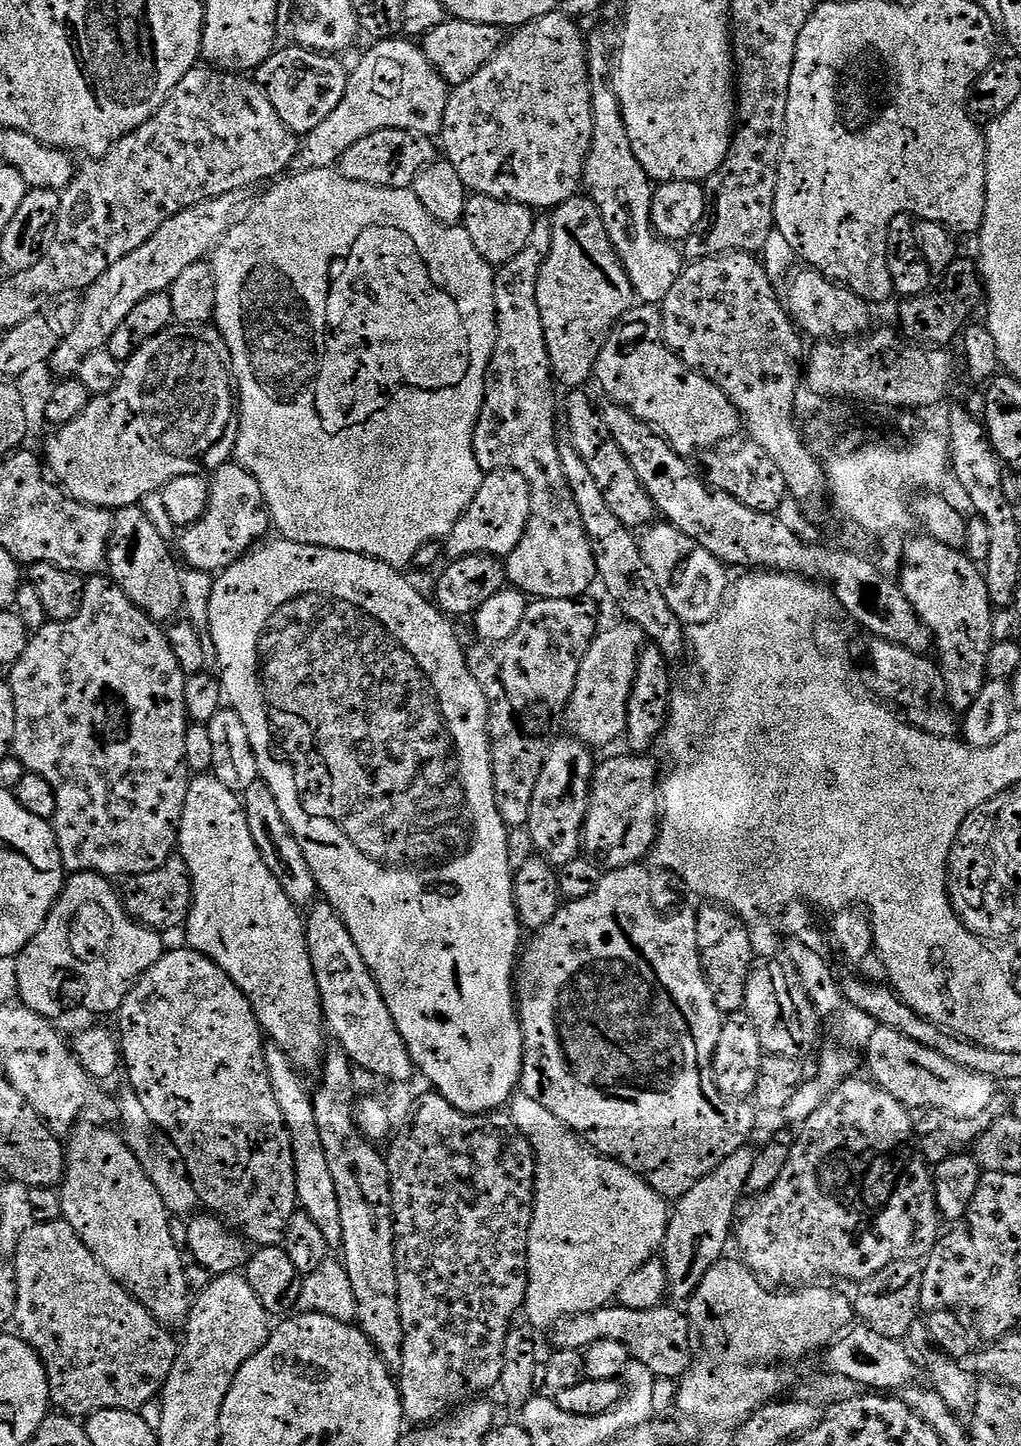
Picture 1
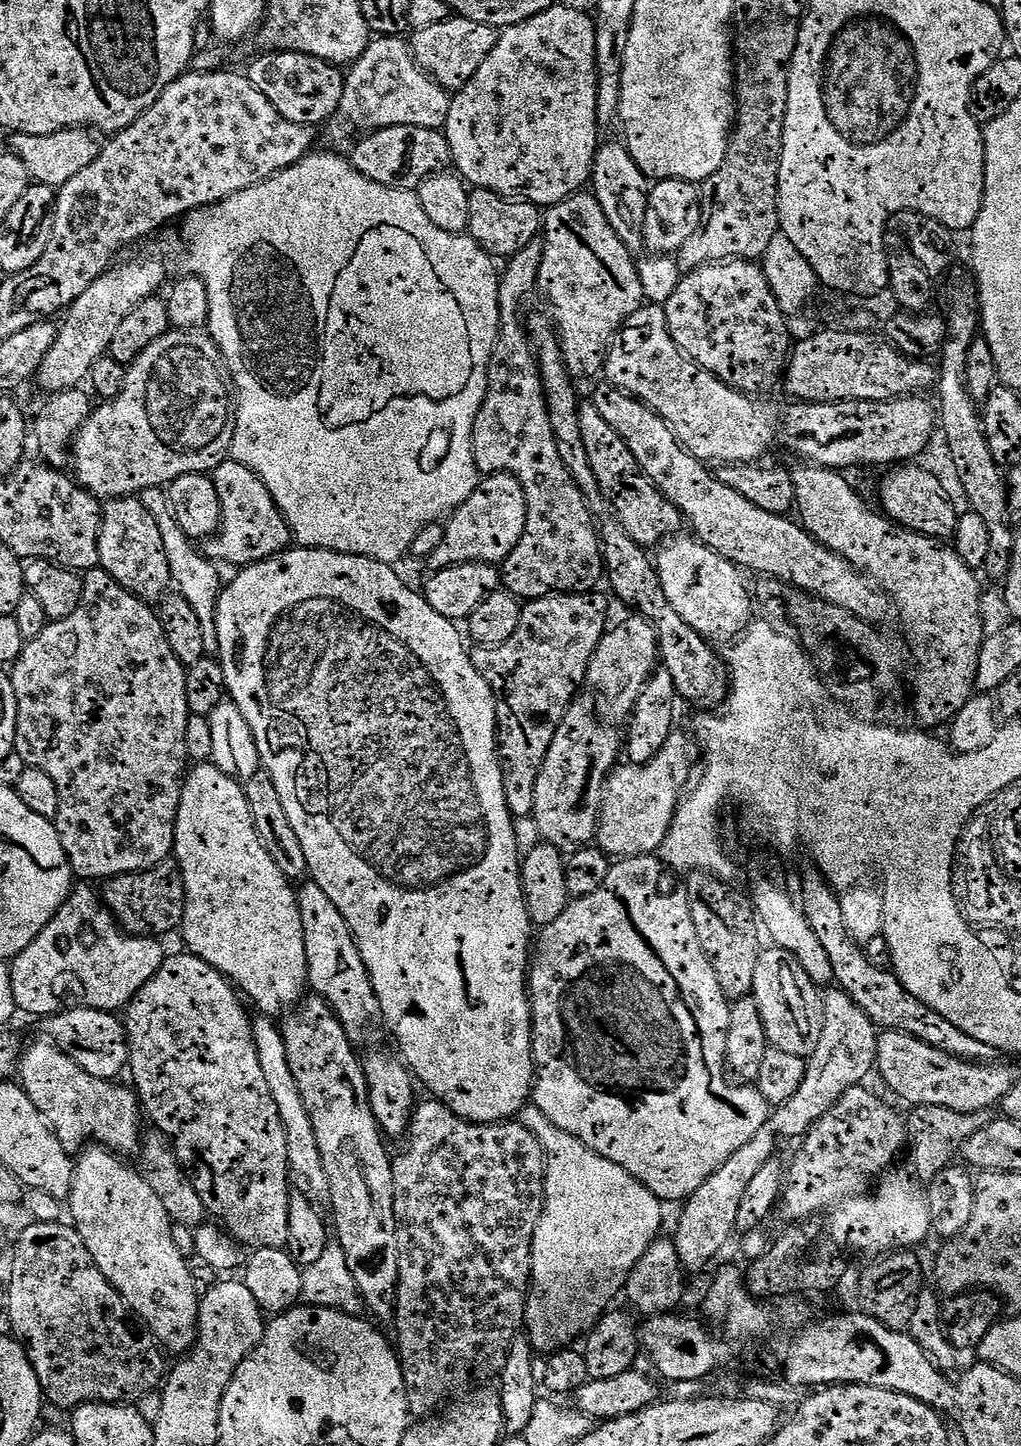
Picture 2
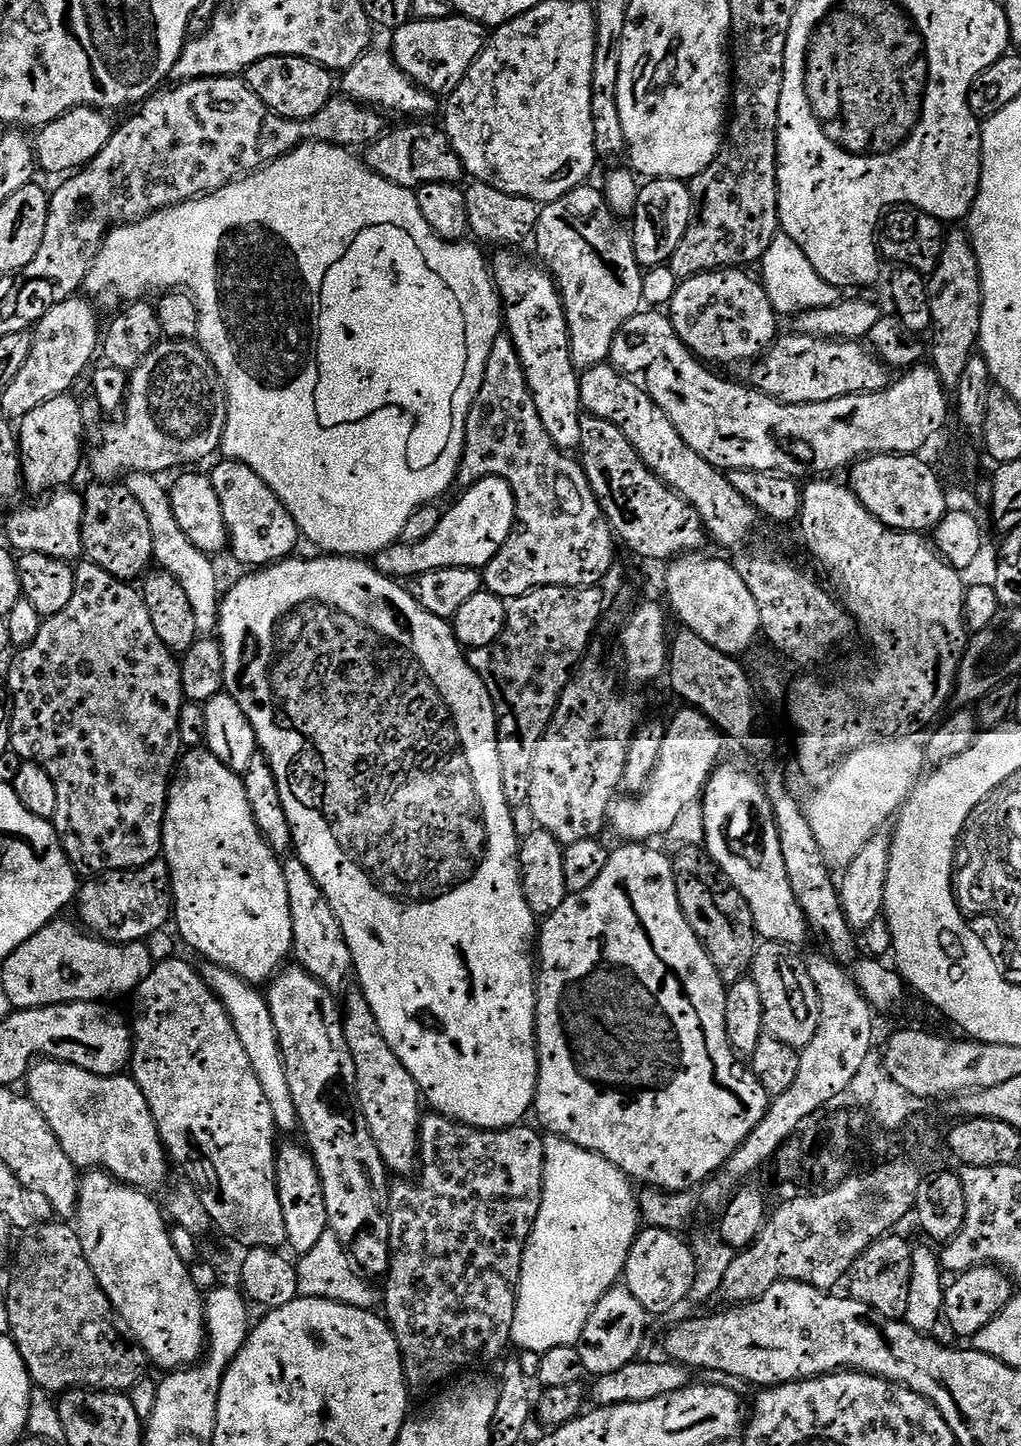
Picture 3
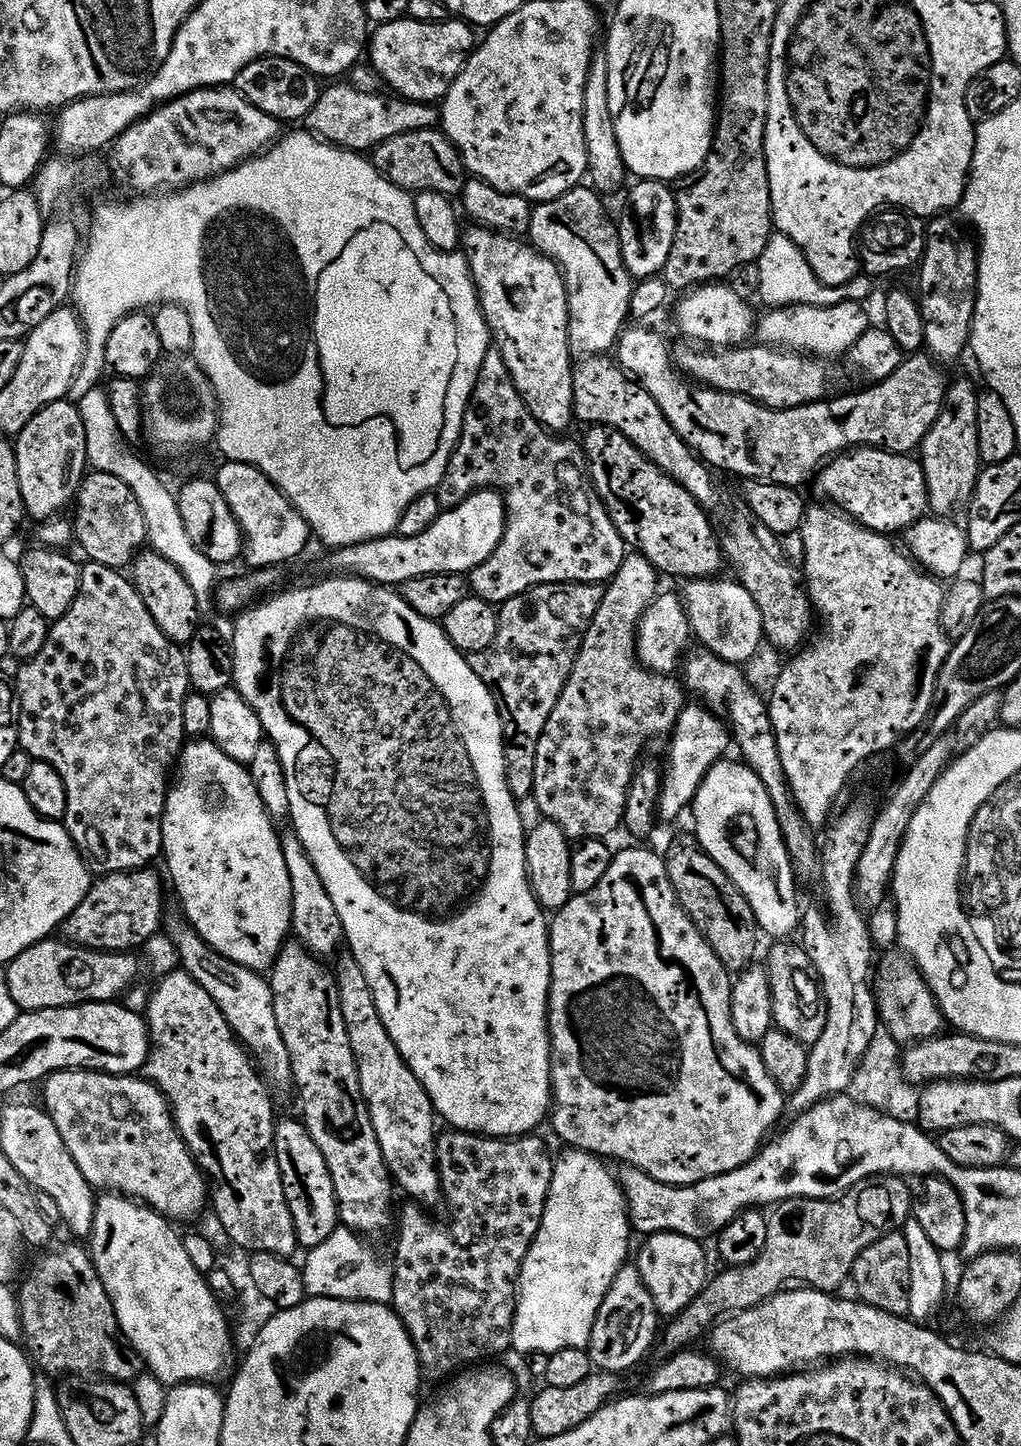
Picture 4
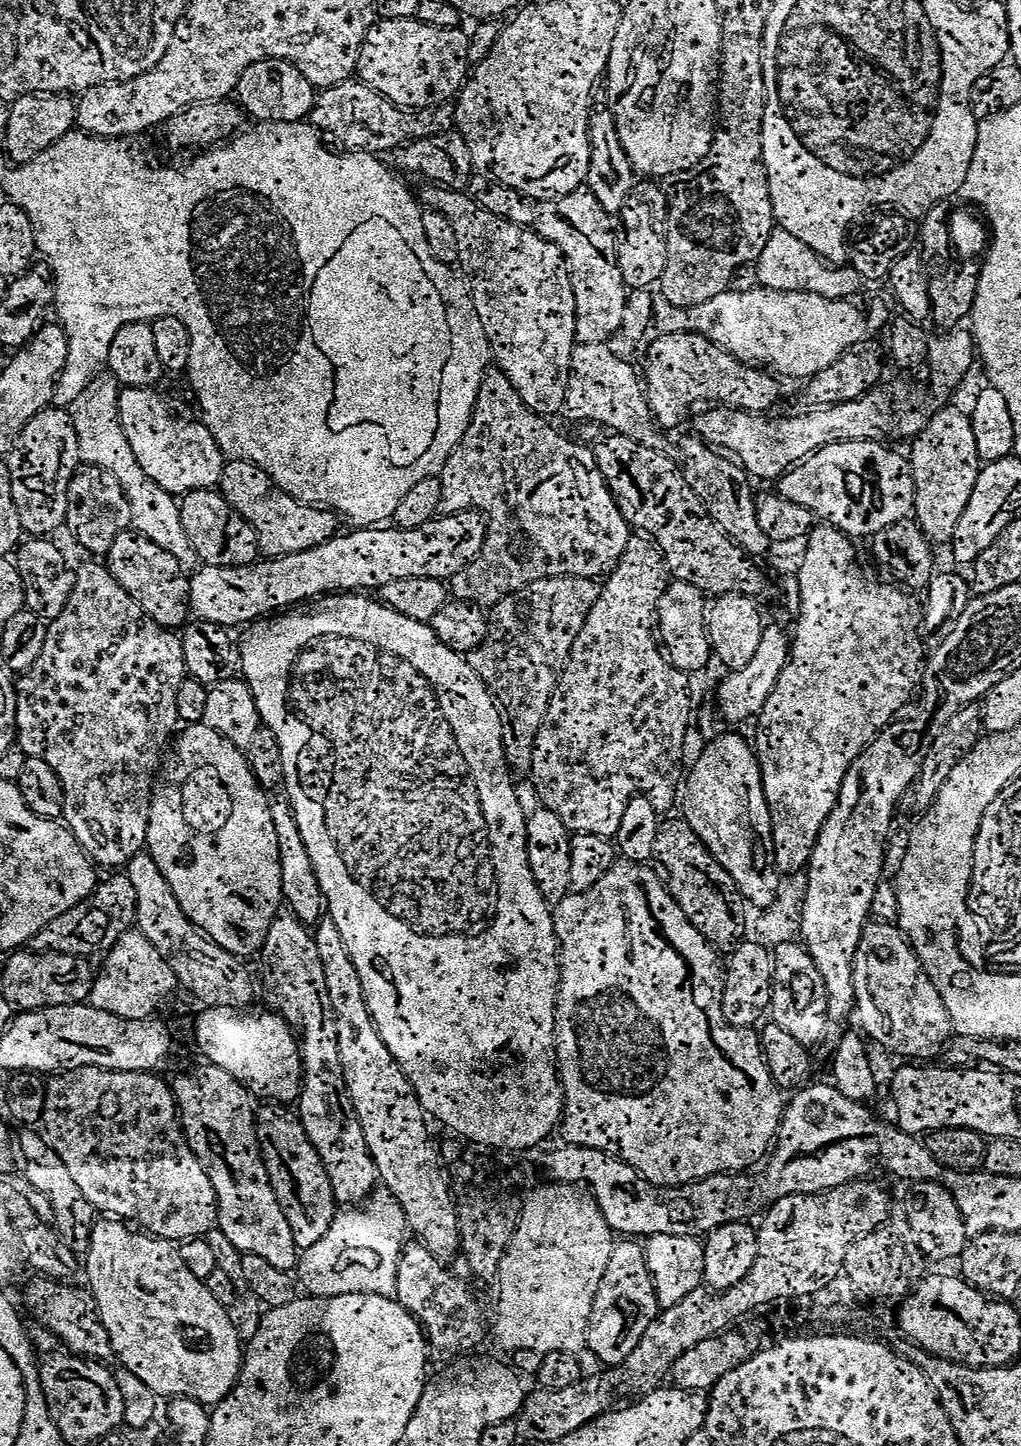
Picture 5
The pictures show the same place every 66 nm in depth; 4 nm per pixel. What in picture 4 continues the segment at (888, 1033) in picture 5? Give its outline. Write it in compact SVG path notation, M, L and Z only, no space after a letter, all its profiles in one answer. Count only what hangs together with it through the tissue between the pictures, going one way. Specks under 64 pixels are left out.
M903 954L888 956L880 964L880 973L874 976L874 997L878 1020L901 1046L911 1046L922 1040L933 1040L941 1035L946 1021L940 1004L919 968Z

